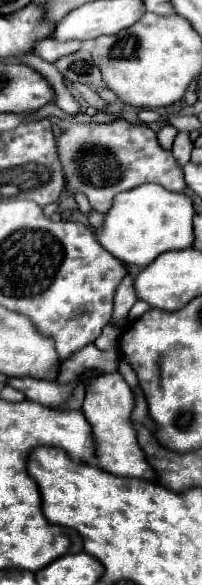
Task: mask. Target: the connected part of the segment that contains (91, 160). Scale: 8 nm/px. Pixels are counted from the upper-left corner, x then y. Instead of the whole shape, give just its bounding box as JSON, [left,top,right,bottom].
[58,119,186,213]

